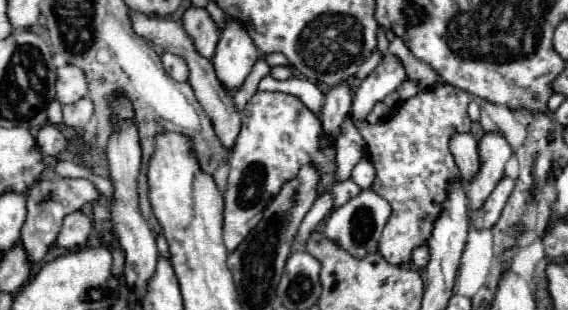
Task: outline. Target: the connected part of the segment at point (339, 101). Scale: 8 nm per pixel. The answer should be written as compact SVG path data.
M347 81L335 85L329 89L329 93L325 95L325 107L321 113L321 121L323 121L323 129L327 135L337 137L341 123L345 121L345 117L351 111L351 87L347 85Z

